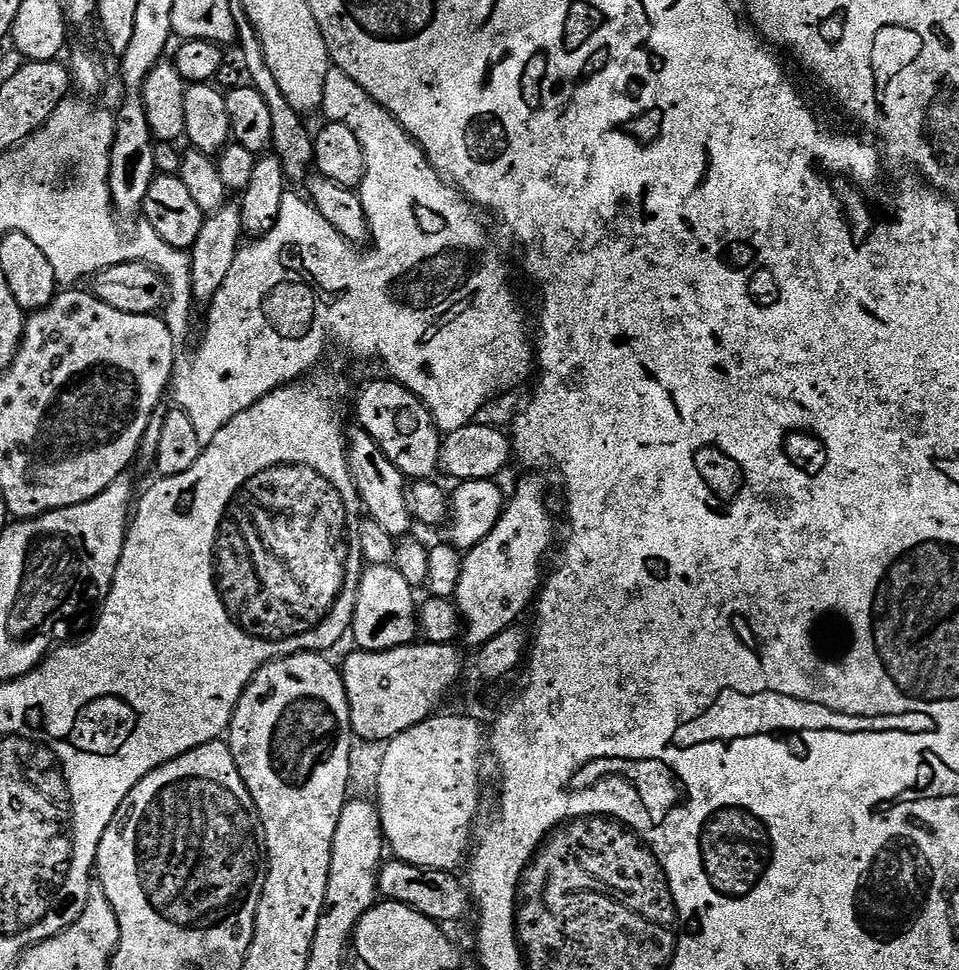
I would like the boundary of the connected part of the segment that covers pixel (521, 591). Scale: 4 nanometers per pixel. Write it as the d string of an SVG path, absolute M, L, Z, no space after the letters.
M528 474L528 477L516 488L516 493L511 493L507 501L502 518L478 546L467 549L463 553L462 578L458 580L458 590L454 597L456 608L460 611L462 621L463 643L479 646L490 642L494 634L502 634L502 630L513 627L516 620L524 611L533 607L534 601L542 587L542 572L540 567L548 556L548 551L557 543L556 520L548 509L548 500L544 497L544 480L540 474Z

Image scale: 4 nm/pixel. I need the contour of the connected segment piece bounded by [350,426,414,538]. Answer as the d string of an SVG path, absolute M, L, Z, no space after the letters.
M353 428L350 432L350 463L363 511L367 519L378 522L392 537L407 537L408 527L413 527L414 519L408 506L406 477L400 473L398 466L394 466L394 462L390 462L390 458L386 458L386 454L382 454L365 428Z

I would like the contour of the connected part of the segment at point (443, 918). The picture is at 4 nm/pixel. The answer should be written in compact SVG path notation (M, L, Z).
M395 858L389 859L380 866L378 892L383 899L402 902L444 926L470 912L470 892L465 881L443 868L419 868Z

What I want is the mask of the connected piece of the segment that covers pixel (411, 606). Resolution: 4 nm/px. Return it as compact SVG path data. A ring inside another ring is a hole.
M392 564L365 567L350 629L351 639L356 639L355 647L361 652L385 652L413 643L418 636L418 604L417 601L412 601L412 596L414 589L410 582L406 582L406 578L402 578L400 571Z

